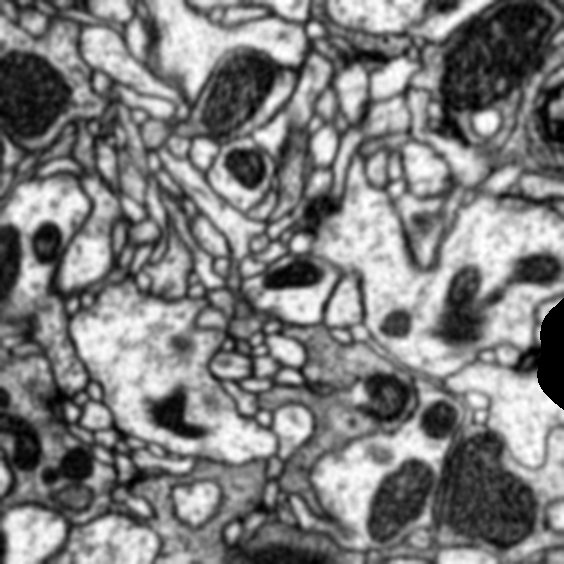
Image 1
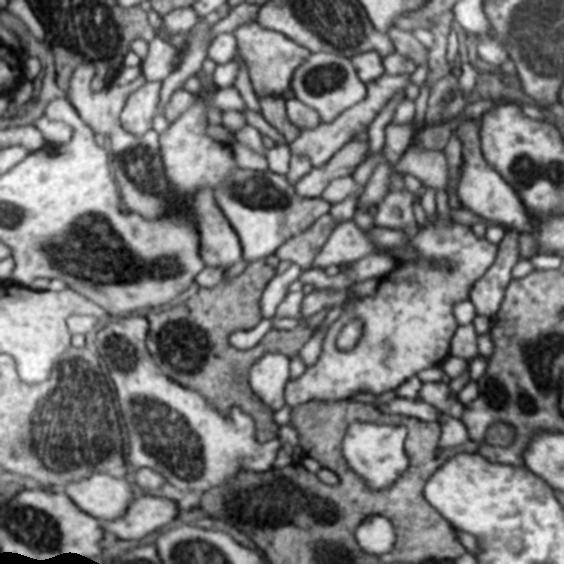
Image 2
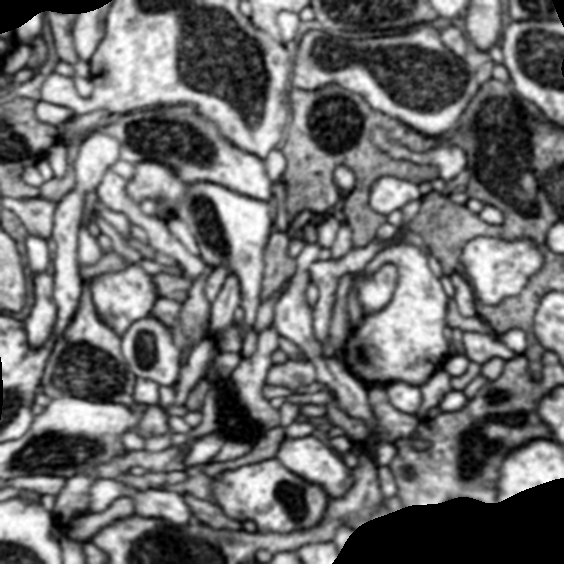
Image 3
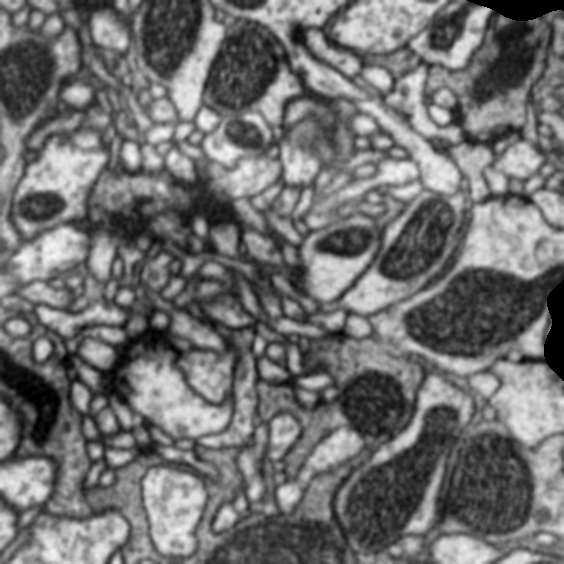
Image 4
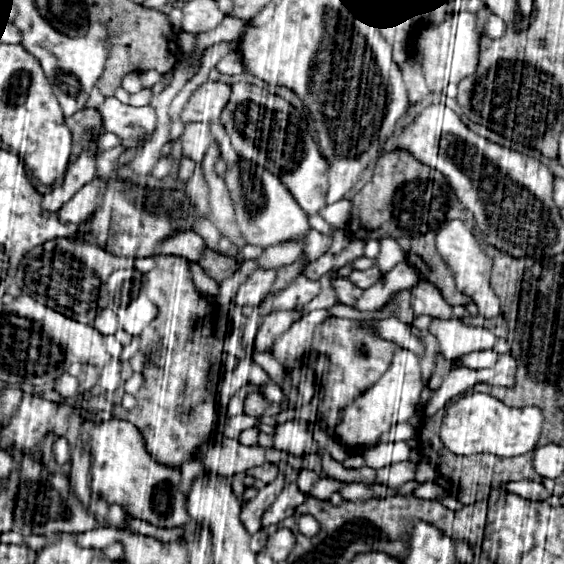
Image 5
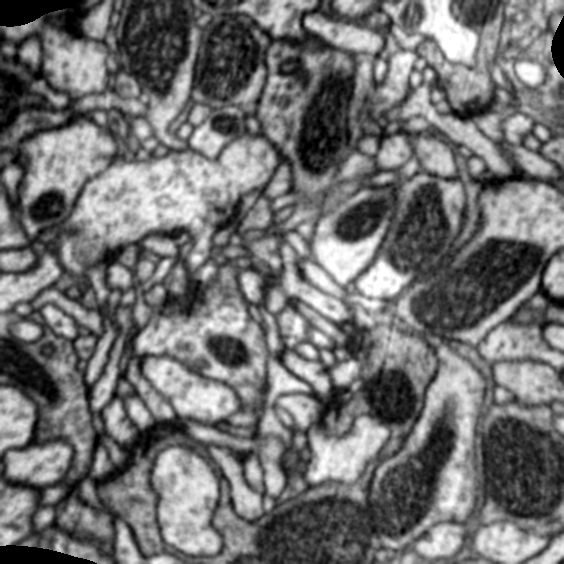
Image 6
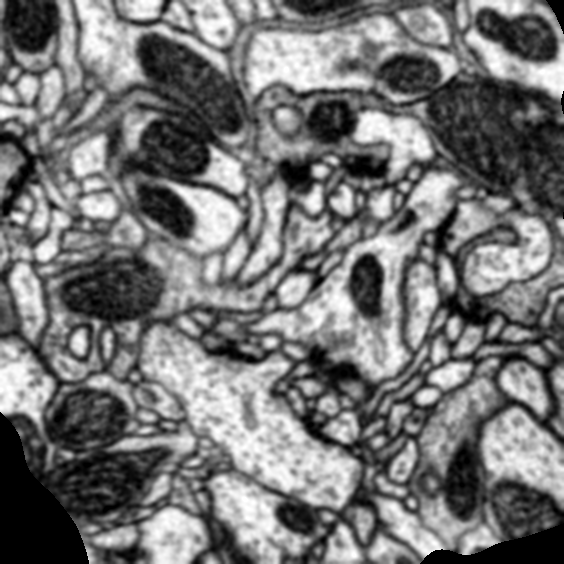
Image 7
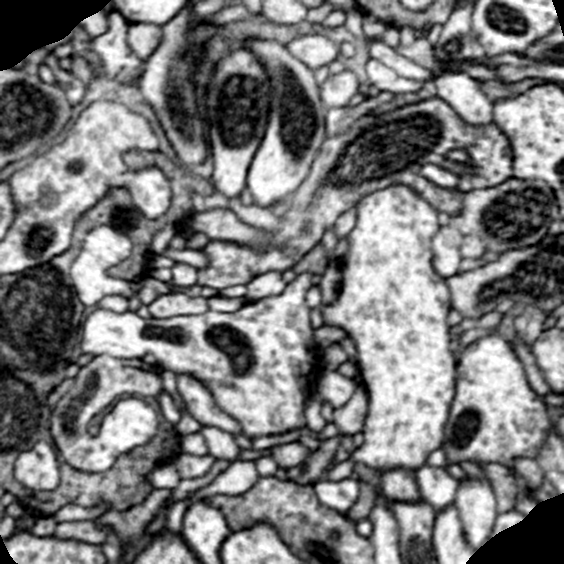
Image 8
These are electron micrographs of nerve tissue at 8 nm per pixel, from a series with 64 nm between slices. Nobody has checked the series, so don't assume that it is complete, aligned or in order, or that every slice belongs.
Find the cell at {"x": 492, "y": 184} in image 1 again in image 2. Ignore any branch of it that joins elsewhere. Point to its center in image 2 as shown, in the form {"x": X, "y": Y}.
{"x": 53, "y": 132}

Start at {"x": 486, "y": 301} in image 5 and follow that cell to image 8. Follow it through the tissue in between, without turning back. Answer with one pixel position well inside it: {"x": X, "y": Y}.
{"x": 106, "y": 246}

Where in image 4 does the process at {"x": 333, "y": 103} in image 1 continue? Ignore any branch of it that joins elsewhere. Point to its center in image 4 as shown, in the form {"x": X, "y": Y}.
{"x": 363, "y": 125}

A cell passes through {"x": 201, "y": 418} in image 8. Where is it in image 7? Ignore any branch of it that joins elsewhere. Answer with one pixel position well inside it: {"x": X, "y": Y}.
{"x": 423, "y": 295}

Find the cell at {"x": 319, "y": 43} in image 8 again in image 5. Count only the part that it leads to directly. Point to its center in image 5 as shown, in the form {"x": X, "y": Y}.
{"x": 207, "y": 103}

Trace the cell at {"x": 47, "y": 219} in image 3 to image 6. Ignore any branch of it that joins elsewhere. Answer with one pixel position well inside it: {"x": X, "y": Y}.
{"x": 400, "y": 67}

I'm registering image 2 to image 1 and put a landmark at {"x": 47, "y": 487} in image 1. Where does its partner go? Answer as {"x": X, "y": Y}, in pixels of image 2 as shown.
{"x": 535, "y": 420}

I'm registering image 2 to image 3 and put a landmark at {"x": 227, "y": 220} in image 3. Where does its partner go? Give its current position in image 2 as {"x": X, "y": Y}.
{"x": 247, "y": 210}

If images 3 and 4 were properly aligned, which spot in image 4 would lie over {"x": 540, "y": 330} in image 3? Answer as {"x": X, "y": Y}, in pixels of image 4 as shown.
{"x": 106, "y": 504}

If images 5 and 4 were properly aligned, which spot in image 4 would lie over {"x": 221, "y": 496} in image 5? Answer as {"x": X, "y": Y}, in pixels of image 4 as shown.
{"x": 57, "y": 260}

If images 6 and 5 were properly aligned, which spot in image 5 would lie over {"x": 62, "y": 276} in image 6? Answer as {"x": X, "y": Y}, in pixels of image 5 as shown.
{"x": 232, "y": 497}

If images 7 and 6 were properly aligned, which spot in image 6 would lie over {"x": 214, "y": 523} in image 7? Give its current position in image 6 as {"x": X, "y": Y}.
{"x": 72, "y": 110}

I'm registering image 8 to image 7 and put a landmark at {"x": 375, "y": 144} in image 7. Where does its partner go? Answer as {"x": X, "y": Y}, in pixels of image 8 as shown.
{"x": 120, "y": 264}

